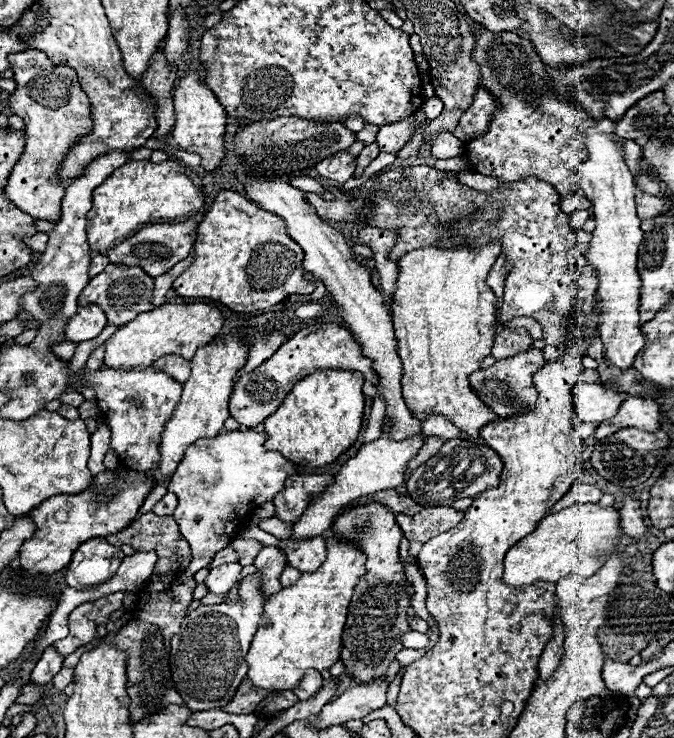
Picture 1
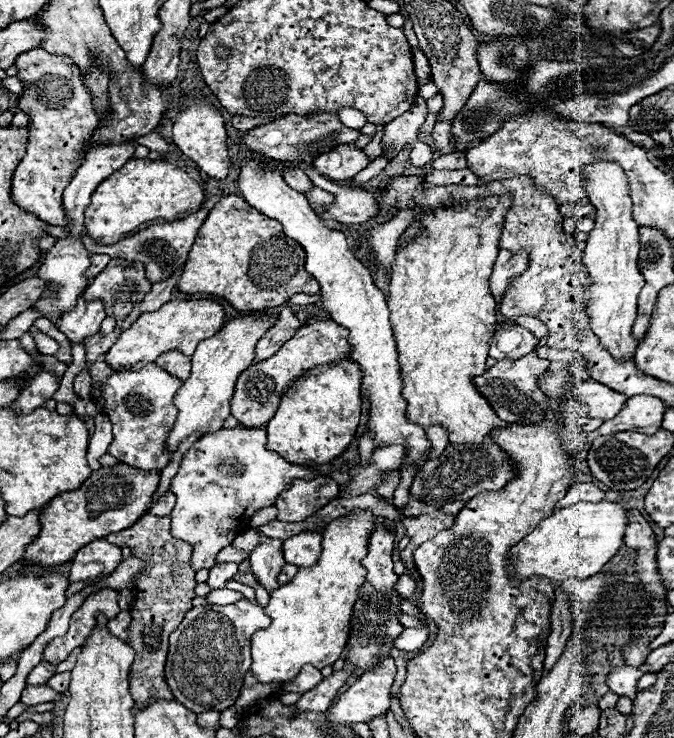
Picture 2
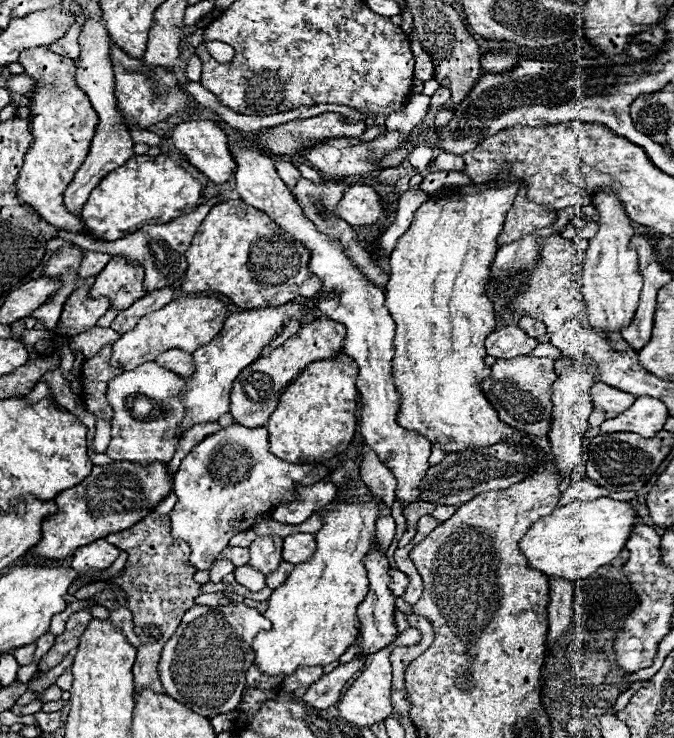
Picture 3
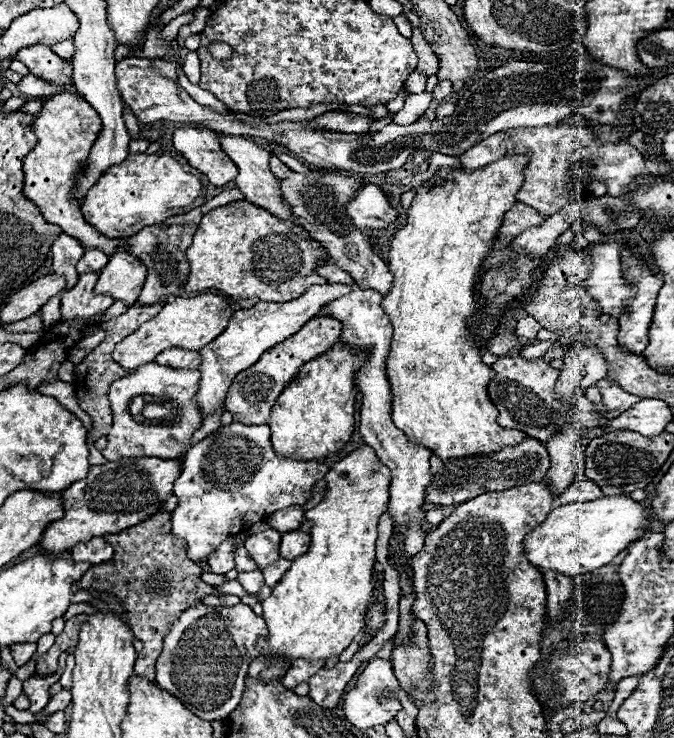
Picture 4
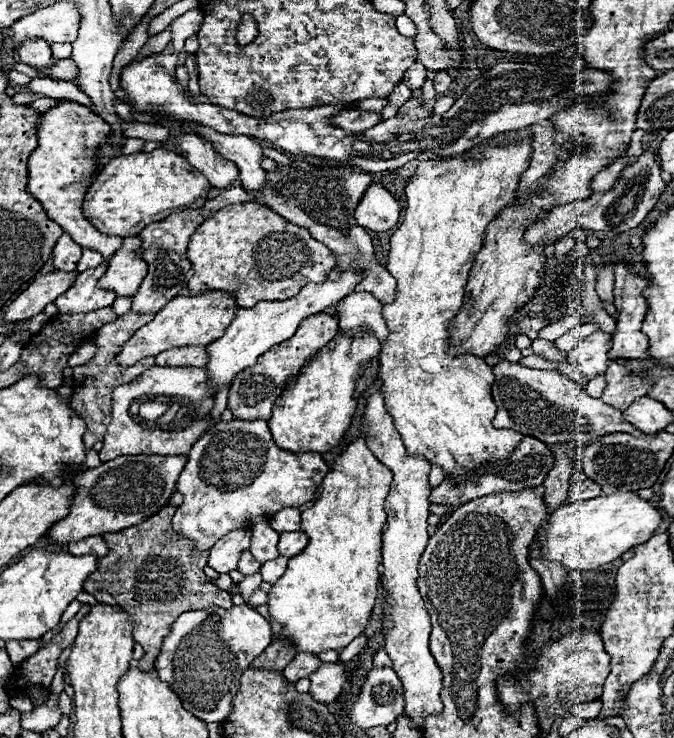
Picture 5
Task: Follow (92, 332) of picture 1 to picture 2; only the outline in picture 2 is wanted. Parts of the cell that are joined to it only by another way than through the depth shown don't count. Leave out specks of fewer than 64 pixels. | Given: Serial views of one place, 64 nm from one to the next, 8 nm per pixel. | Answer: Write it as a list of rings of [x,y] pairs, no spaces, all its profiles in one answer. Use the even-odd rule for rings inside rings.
[[[80,294],[76,300],[76,306],[70,312],[62,314],[58,330],[64,332],[70,342],[78,344],[78,342],[82,342],[82,338],[100,332],[100,322],[104,318],[106,318],[104,302],[102,300],[86,302]]]

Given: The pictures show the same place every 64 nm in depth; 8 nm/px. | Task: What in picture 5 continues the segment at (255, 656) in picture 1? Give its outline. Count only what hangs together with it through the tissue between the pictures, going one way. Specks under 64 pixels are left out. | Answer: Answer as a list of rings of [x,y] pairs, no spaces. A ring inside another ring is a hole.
[[[362,432],[332,464],[330,474],[322,482],[320,498],[312,504],[312,508],[302,512],[302,532],[308,536],[306,552],[290,558],[284,576],[278,578],[268,592],[270,618],[284,624],[282,634],[294,640],[298,652],[318,654],[324,650],[342,650],[364,632],[374,608],[380,580],[380,540],[386,524],[384,500],[390,484],[392,472],[368,450],[366,434]]]

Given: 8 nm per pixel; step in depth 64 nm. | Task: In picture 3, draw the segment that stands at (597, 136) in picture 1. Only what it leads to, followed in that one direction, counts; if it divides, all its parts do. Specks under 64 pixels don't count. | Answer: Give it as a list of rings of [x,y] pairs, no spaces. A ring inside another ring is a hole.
[[[600,192],[594,196],[594,206],[598,208],[600,216],[600,230],[590,242],[586,250],[586,262],[584,262],[584,296],[588,304],[588,320],[594,324],[594,328],[600,328],[604,332],[620,332],[634,316],[634,308],[638,304],[642,278],[638,274],[638,262],[636,262],[636,250],[630,250],[630,238],[634,236],[634,228],[630,218],[624,214],[622,202],[610,194]]]

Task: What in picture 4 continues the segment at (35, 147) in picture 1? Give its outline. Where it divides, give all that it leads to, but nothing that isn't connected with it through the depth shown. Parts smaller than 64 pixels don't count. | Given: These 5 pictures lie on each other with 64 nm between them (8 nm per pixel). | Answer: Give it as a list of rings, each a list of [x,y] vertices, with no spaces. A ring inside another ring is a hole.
[[[34,44],[18,50],[16,60],[26,64],[30,72],[42,80],[52,80],[56,84],[70,84],[72,80],[72,64],[58,58],[46,44]],[[60,92],[50,98],[42,98],[44,108],[36,114],[34,120],[34,132],[38,136],[36,148],[24,158],[24,194],[30,196],[32,202],[42,210],[44,218],[56,226],[60,226],[66,234],[74,236],[84,248],[96,248],[104,254],[114,254],[120,240],[110,240],[106,236],[100,236],[80,212],[80,202],[74,200],[74,186],[82,170],[86,168],[88,154],[102,130],[102,120],[90,108],[90,104],[72,94],[72,92]]]

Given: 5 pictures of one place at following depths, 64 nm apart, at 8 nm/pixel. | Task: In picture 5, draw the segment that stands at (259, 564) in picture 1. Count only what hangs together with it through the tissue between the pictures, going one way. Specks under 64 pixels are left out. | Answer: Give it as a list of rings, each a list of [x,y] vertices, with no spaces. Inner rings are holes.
[[[258,522],[254,526],[254,540],[250,544],[250,552],[256,560],[266,562],[266,560],[274,560],[274,556],[278,556],[278,532],[274,532],[268,522]]]

